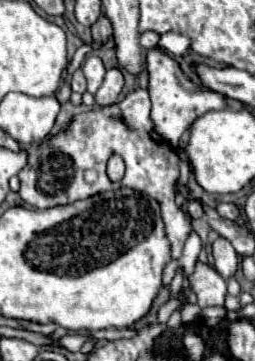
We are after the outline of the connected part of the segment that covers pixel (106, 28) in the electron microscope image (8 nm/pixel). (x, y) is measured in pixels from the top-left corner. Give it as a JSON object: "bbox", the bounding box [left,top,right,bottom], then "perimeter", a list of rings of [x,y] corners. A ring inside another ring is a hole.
{"bbox":[92,17,112,43],"perimeter":[[[100,17],[94,25],[92,25],[92,37],[96,43],[104,43],[108,37],[112,35],[112,23],[108,17]]]}

